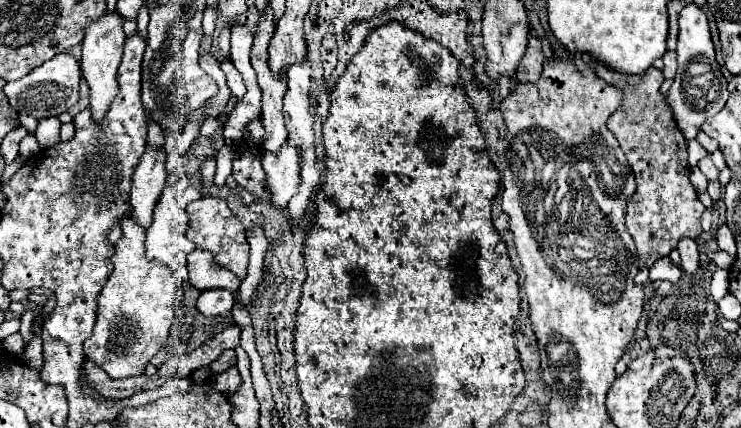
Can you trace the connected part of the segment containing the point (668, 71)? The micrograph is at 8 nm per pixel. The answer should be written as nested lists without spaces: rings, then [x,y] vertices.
[[[667,51],[663,55],[663,61],[665,61],[665,67],[663,67],[663,75],[667,79],[673,79],[675,77],[675,71],[677,71],[677,57],[675,57],[675,51]]]

